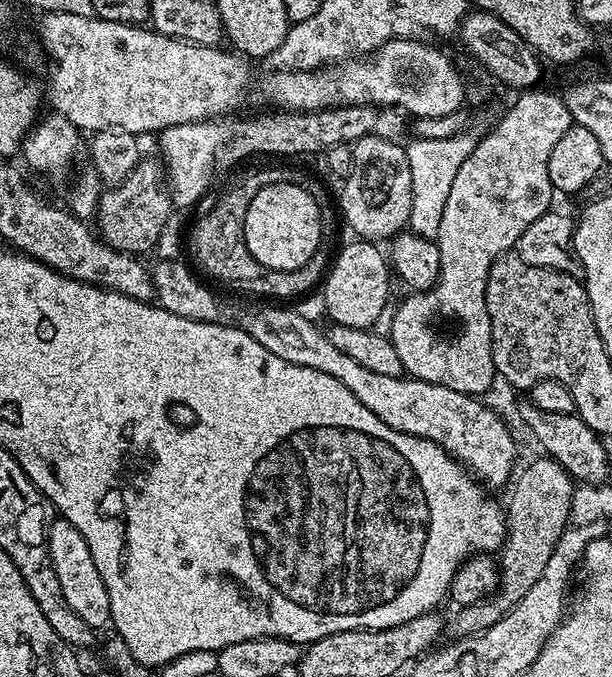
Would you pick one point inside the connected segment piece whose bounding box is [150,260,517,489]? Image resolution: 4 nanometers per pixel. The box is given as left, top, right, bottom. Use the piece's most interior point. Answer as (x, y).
(464, 426)

